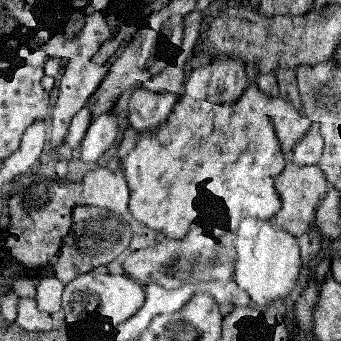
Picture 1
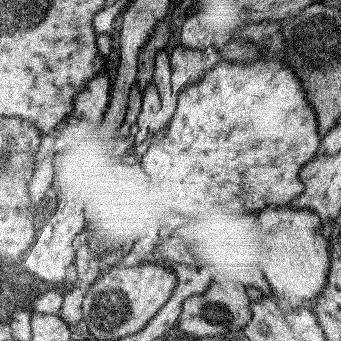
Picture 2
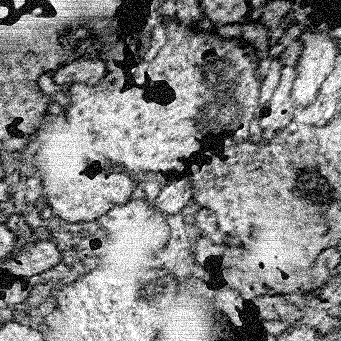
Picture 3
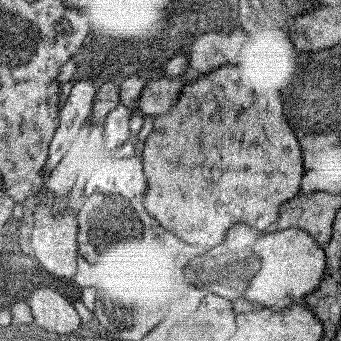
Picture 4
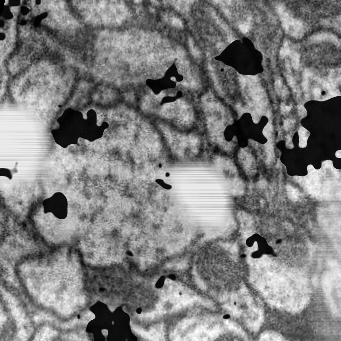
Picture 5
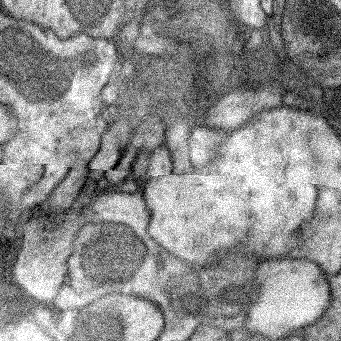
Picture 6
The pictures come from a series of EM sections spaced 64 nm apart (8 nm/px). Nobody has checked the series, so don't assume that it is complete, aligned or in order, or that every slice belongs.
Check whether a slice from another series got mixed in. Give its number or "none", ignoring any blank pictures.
3

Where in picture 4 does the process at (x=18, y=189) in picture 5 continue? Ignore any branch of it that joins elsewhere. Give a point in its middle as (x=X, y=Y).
(x=312, y=212)

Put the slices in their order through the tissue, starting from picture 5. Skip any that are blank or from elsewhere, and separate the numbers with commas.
5, 1, 2, 6, 4

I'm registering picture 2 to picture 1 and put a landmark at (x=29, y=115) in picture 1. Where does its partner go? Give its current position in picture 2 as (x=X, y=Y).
(x=85, y=81)

